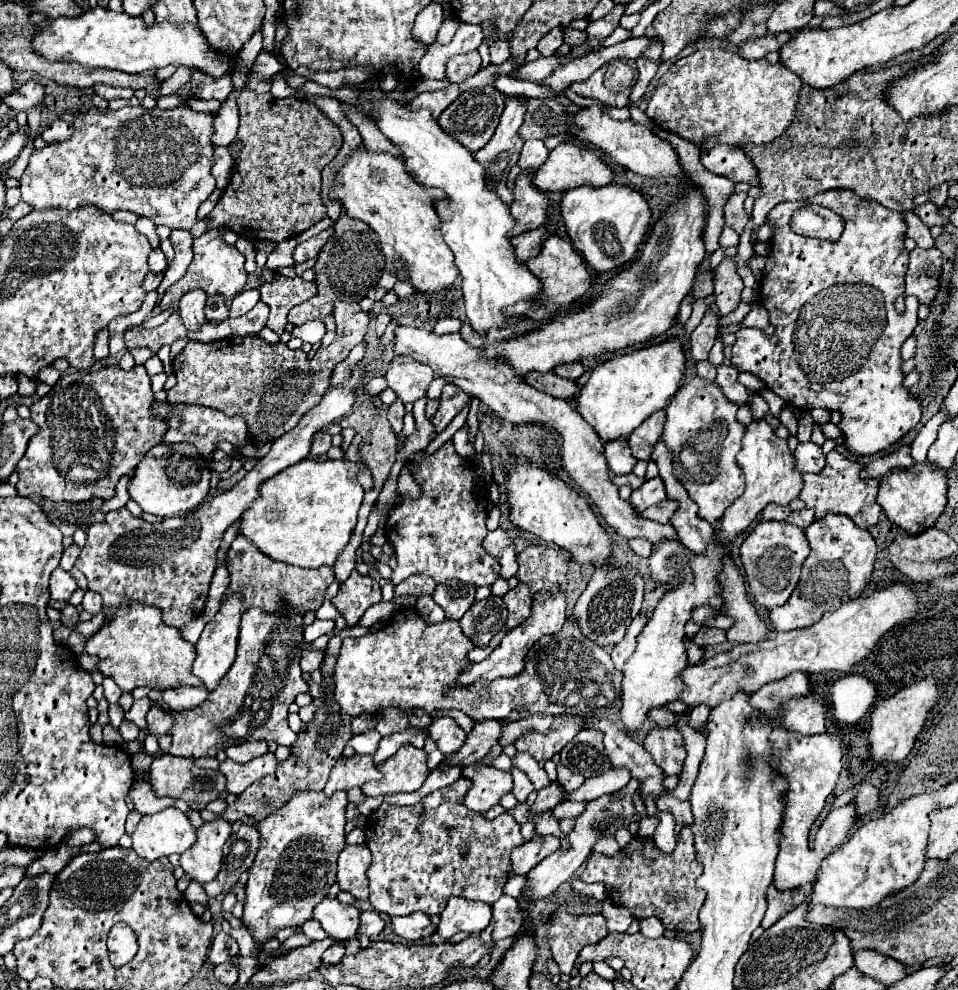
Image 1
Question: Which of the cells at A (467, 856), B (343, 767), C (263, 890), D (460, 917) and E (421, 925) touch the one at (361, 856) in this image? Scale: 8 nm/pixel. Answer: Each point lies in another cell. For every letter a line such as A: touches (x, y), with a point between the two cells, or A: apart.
A: touches (367, 870)
B: apart
C: touches (337, 863)
D: apart
E: apart

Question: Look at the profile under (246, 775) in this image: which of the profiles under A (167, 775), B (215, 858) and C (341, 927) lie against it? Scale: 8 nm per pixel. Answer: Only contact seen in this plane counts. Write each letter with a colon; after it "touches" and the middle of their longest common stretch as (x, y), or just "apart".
A: touches (223, 777)
B: apart
C: apart

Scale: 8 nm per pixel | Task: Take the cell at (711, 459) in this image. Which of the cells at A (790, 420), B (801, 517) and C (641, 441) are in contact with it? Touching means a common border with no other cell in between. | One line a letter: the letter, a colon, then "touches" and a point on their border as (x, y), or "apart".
A: apart
B: apart
C: touches (664, 423)

